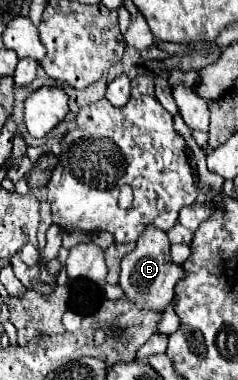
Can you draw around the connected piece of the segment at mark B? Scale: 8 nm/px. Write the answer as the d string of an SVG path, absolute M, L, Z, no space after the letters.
M149 224L139 234L139 238L135 242L135 250L123 256L119 286L123 288L125 296L129 296L129 300L133 300L137 306L149 308L149 310L159 310L159 312L163 312L169 306L169 302L175 294L177 282L185 276L183 266L175 266L175 270L173 270L173 262L169 258L169 248L171 248L171 242L169 242L167 234L159 228L155 228L153 224Z

